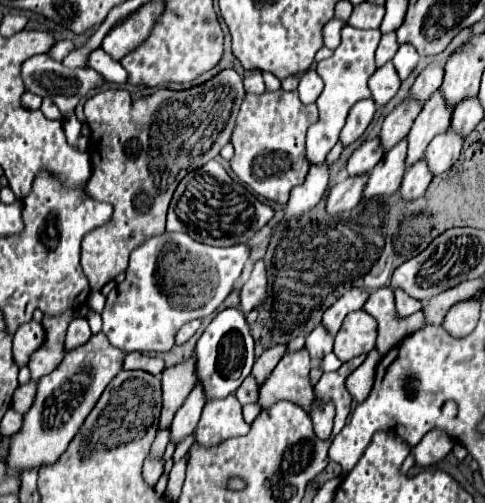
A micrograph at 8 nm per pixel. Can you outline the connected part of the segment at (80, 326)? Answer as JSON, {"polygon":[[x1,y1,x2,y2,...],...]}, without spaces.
{"polygon":[[75,318,70,322,67,328,64,347,66,350,70,350,83,345,88,341,91,335,92,332,87,319]]}

